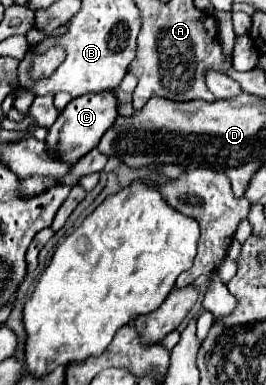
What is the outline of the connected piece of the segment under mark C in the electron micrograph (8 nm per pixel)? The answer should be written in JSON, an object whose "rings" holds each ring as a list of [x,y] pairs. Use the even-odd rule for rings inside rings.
{"rings":[[[99,91],[99,93],[85,93],[81,97],[75,97],[57,117],[53,127],[47,135],[47,147],[55,151],[63,161],[77,163],[85,153],[95,149],[103,137],[103,133],[115,123],[117,119],[117,97],[115,91]]]}

